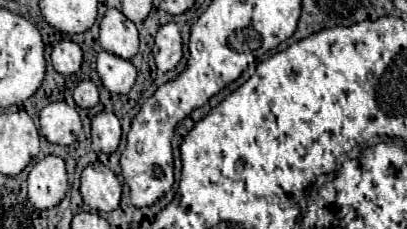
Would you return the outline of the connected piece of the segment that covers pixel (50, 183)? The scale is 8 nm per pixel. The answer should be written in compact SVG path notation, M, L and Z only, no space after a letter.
M47 155L37 161L27 177L29 201L37 209L51 209L61 203L67 193L65 161L55 155Z

